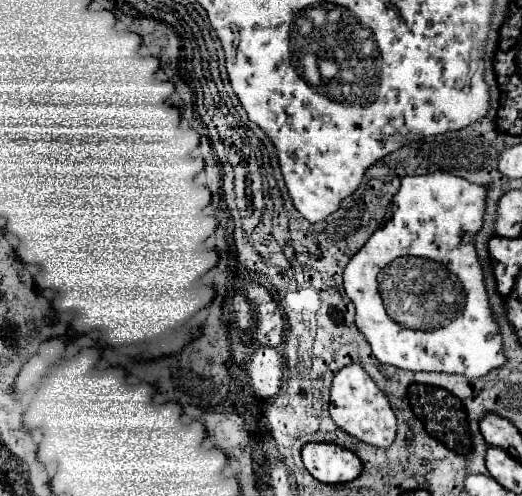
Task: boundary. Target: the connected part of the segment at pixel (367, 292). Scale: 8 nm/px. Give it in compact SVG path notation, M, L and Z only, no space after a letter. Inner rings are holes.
M433 172L425 176L405 176L401 180L401 190L393 196L387 208L387 220L383 222L385 226L373 232L373 236L359 248L343 272L345 292L357 310L355 324L381 364L407 370L463 374L467 378L485 376L489 370L505 364L499 326L489 310L483 270L471 242L473 230L481 228L483 208L485 188L479 188L477 184L453 174ZM425 258L443 264L463 288L465 298L460 311L447 324L435 330L411 330L387 316L379 294L411 292L415 296L411 300L423 300L423 296L431 292L431 284L435 280L435 274L431 272L435 268L425 264Z

